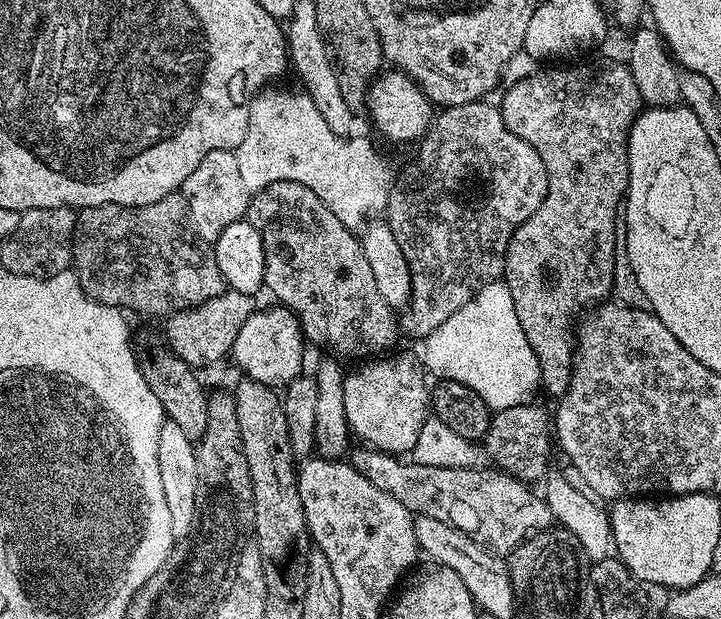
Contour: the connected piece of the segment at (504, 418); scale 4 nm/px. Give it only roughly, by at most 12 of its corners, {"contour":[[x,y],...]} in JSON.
{"contour":[[549,409],[493,411],[482,447],[515,480],[543,481]]}

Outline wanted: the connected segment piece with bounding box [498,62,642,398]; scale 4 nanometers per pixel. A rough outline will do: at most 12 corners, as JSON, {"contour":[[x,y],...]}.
{"contour":[[627,63],[507,85],[504,125],[548,193],[502,280],[540,363],[570,386],[574,325],[613,295],[642,111]]}

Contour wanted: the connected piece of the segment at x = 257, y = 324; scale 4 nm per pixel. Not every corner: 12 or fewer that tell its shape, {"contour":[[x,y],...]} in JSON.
{"contour":[[253,311],[230,356],[247,379],[287,386],[306,341],[296,313]]}

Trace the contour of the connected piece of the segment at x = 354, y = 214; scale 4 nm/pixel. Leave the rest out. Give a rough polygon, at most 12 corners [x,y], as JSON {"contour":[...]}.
{"contour":[[261,91],[245,188],[298,182],[349,230],[387,205],[387,158],[305,91]]}

